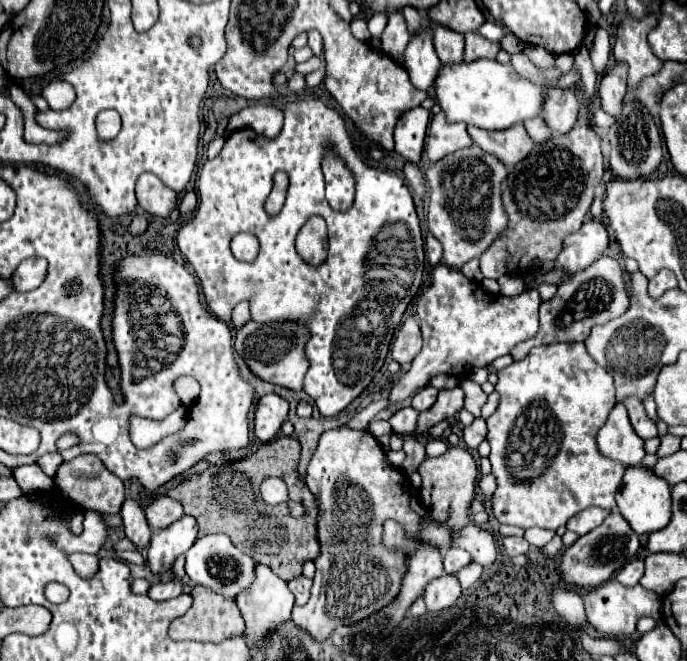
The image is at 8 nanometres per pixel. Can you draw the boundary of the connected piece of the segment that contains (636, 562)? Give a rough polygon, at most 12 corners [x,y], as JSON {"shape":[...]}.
{"shape":[[633,559],[617,573],[617,581],[633,587],[643,577],[643,561]]}

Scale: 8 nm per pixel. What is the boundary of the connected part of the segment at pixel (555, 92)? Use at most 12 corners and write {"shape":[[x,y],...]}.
{"shape":[[545,87],[541,117],[553,133],[577,123],[573,89]]}

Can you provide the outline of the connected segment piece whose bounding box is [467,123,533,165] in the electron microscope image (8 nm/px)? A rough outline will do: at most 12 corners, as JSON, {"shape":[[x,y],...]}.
{"shape":[[523,123],[505,131],[467,127],[473,141],[505,165],[533,149]]}

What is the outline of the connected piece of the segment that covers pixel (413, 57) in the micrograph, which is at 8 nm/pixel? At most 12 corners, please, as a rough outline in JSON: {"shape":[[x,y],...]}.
{"shape":[[433,31],[411,35],[403,65],[417,89],[431,89],[441,67]]}

